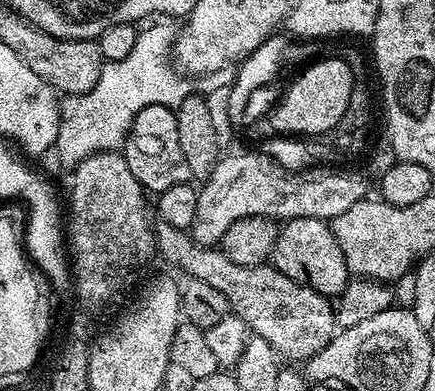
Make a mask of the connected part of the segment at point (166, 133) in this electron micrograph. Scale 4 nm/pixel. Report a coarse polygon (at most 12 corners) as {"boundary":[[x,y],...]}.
{"boundary":[[144,107],[120,150],[147,194],[191,180],[176,112]]}

